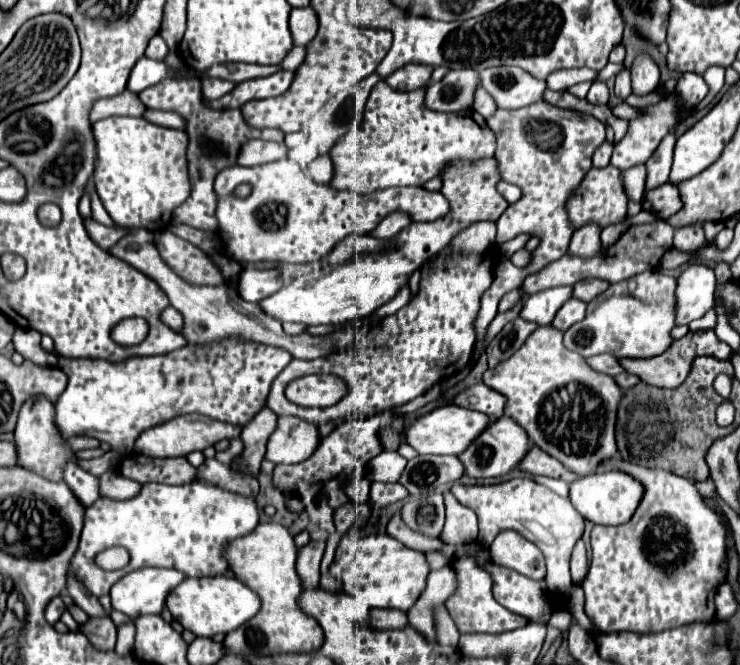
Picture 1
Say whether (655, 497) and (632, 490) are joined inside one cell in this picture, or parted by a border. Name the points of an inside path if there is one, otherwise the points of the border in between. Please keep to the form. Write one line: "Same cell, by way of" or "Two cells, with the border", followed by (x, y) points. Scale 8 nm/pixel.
Two cells, with the border (595, 525), (619, 526), (625, 524), (628, 520), (632, 519), (642, 498), (645, 496), (645, 487), (643, 487), (642, 482), (623, 470), (613, 468)

